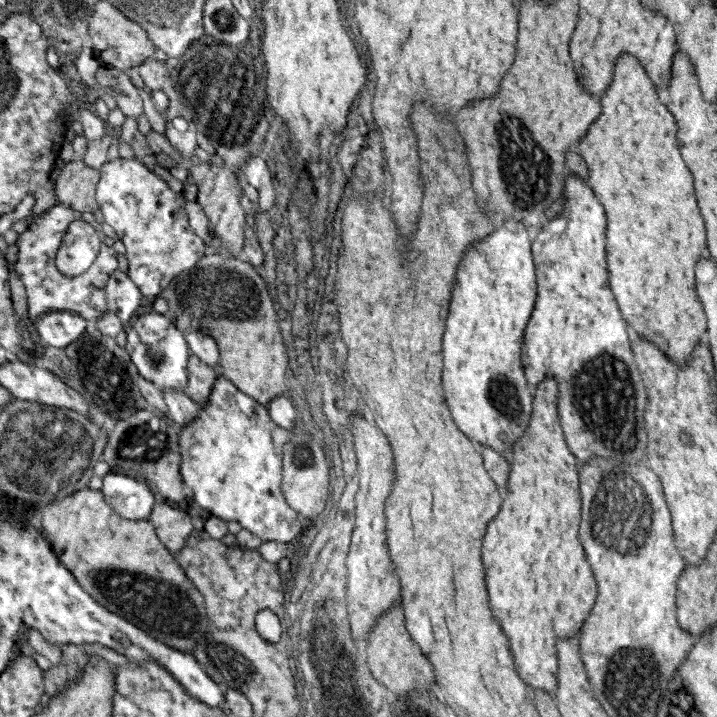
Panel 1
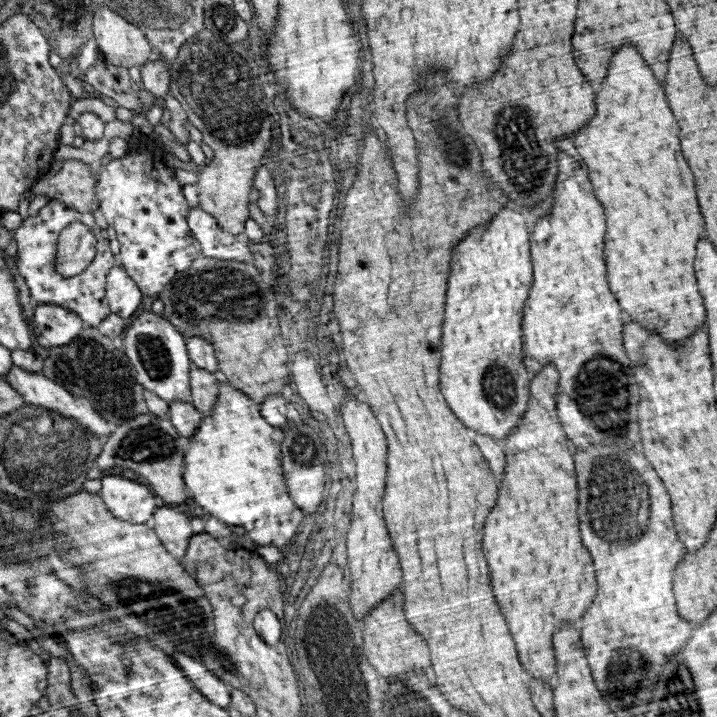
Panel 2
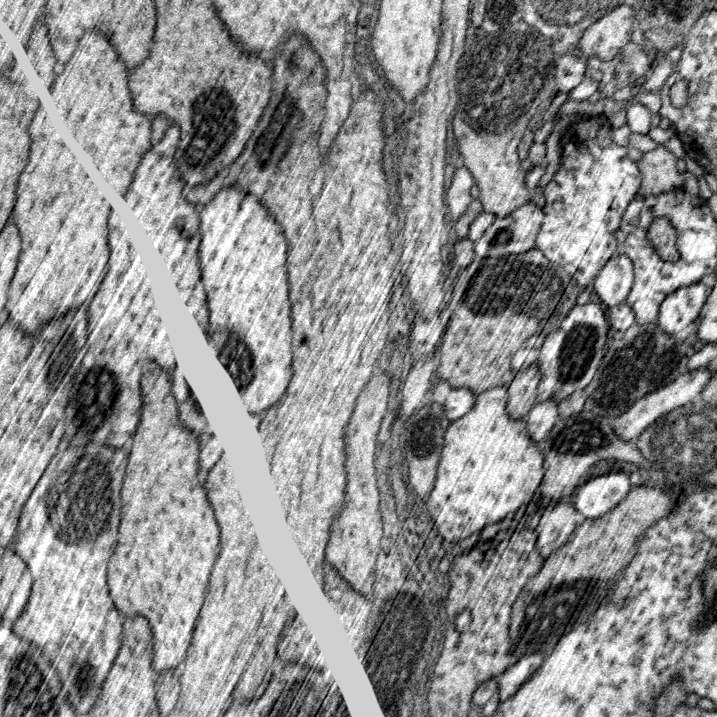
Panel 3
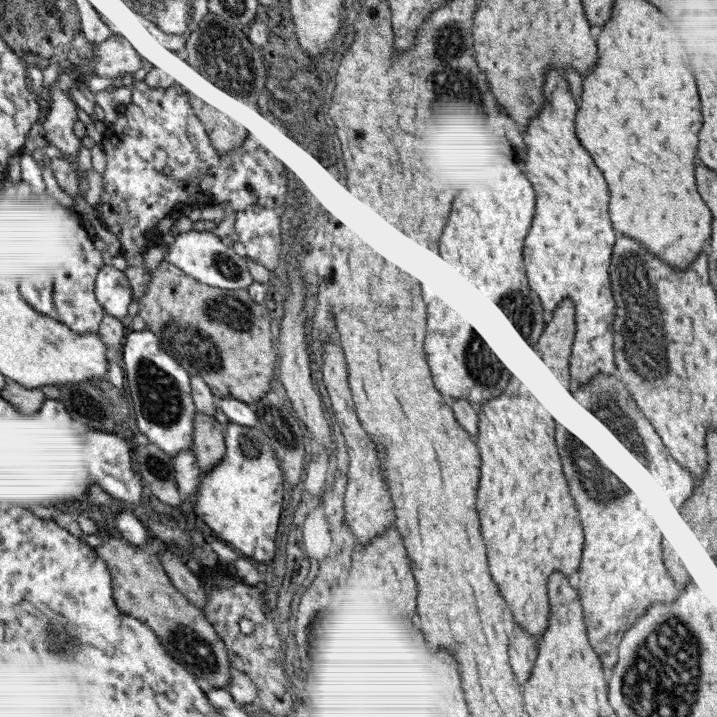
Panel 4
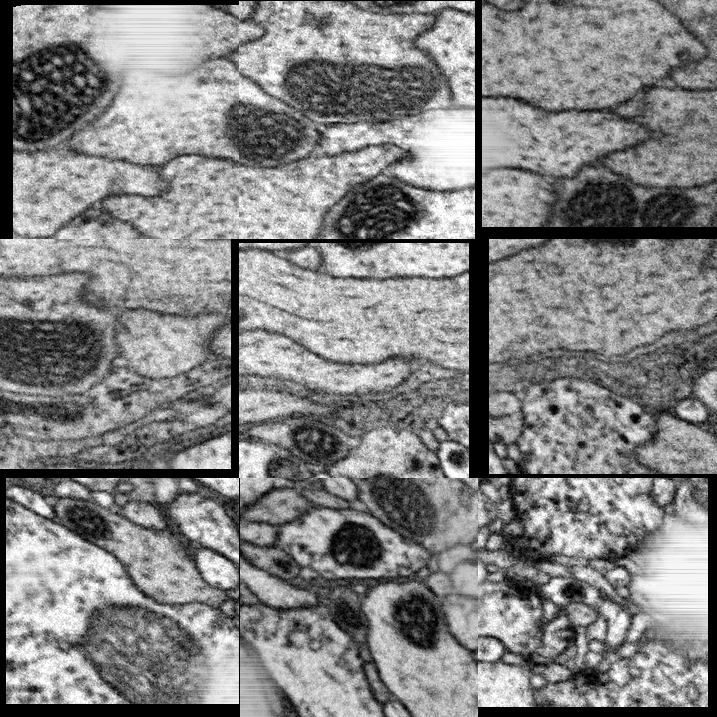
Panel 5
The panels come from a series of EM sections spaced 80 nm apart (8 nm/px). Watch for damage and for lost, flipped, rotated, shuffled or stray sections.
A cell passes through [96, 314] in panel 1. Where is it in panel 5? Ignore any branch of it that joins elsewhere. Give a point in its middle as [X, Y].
[510, 612]

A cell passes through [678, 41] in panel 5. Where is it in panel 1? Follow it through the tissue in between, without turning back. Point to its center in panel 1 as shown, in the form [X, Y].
[654, 232]

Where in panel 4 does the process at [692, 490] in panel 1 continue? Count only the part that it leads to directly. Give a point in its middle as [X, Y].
[668, 348]

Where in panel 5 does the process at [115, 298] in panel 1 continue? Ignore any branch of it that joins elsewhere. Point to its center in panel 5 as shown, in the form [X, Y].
[471, 581]

